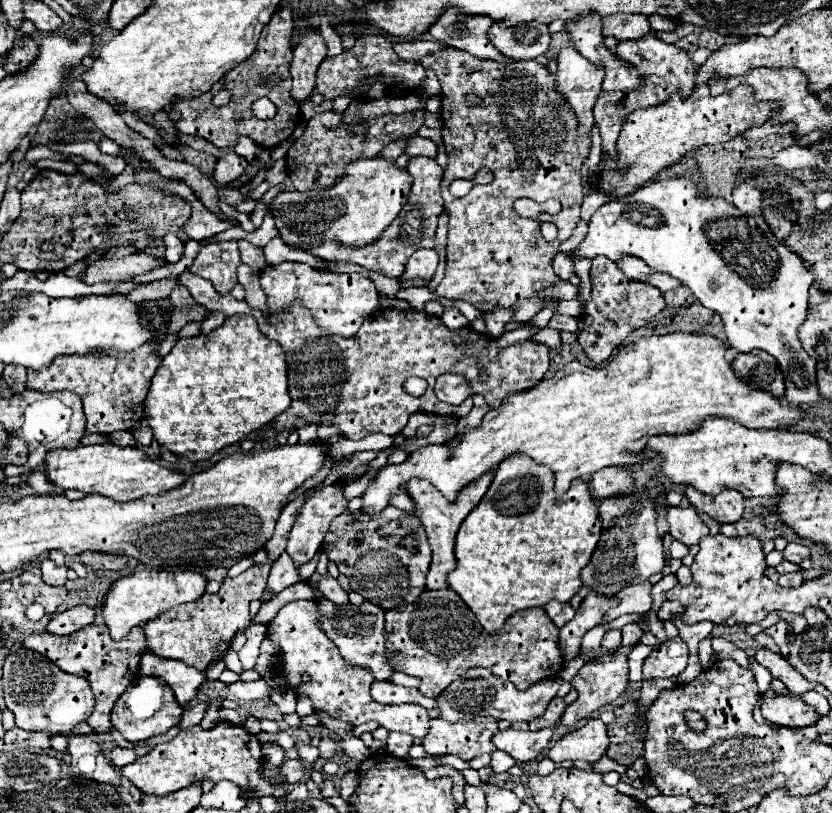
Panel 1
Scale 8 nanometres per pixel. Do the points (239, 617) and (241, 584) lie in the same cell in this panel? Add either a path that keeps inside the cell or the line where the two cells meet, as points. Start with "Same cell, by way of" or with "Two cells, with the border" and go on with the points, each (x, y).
Same cell, by way of (242, 601)

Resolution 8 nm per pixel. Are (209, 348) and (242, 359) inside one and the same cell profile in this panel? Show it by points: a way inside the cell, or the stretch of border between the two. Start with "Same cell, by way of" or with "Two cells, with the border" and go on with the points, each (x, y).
Same cell, by way of (224, 363)

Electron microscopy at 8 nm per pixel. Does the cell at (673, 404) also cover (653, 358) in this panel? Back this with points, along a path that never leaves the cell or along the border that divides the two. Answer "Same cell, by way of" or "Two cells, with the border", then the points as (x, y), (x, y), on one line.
Same cell, by way of (673, 363)

